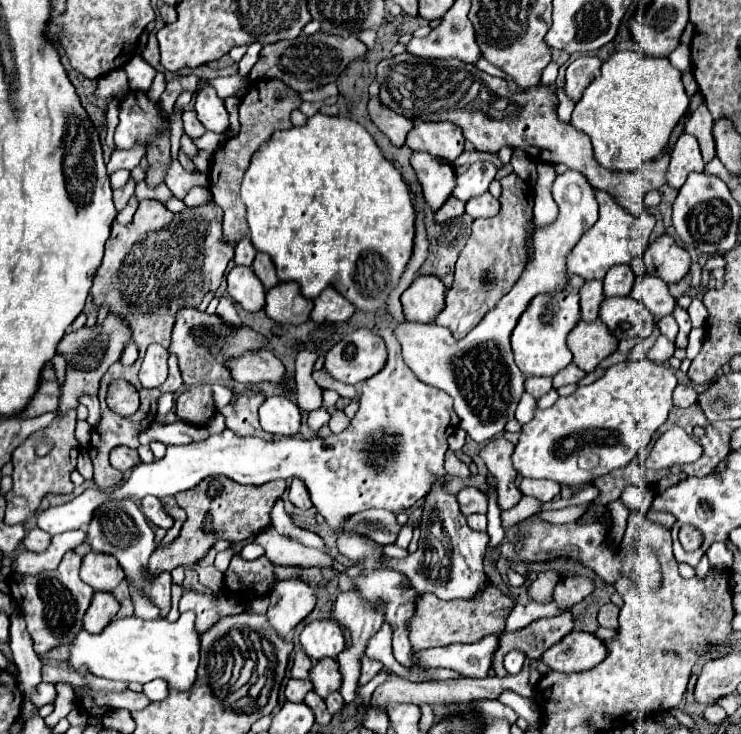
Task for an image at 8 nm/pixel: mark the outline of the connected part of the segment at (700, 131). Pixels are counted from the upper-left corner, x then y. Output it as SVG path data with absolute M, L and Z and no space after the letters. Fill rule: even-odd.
M700 103L698 109L692 113L692 117L686 121L684 133L698 139L704 163L708 163L716 155L716 149L714 149L714 143L712 143L712 115L706 109L704 103Z

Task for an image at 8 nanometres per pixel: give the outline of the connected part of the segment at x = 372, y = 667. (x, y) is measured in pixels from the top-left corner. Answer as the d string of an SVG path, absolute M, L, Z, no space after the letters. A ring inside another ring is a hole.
M364 657L362 659L362 675L360 675L360 683L358 685L366 685L384 665L380 661L374 661L370 657Z

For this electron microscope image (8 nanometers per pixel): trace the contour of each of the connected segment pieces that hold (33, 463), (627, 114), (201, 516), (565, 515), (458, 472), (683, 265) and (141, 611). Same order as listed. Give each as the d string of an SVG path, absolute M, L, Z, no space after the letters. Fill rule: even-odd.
M70 409L66 413L58 411L56 419L50 423L50 427L32 433L22 445L16 447L16 451L12 453L12 463L14 463L12 481L14 483L12 483L12 489L6 493L6 503L8 503L6 517L4 517L6 525L24 523L30 515L36 513L36 509L46 493L70 493L74 489L74 485L70 481L70 473L76 469L76 457L78 457L78 443L74 437L74 427L76 427L76 411L74 409ZM44 437L54 441L54 449L46 457L36 457L34 449Z
M636 51L614 53L606 63L602 63L600 77L596 77L588 85L584 97L580 99L580 103L576 103L572 111L572 127L590 137L594 159L602 167L610 171L634 171L640 169L644 163L656 159L664 151L670 133L688 107L688 95L684 93L682 81L678 79L680 75L682 73L666 57L648 57Z
M208 477L204 483L198 483L192 491L184 491L176 495L178 507L182 507L188 515L186 523L182 525L180 535L170 545L158 545L148 561L146 575L160 575L162 571L172 571L176 567L186 567L192 563L198 563L206 557L206 553L212 549L212 543L218 539L226 541L244 541L248 537L254 537L262 533L266 527L270 527L270 511L274 503L282 497L286 491L286 481L276 479L266 483L264 487L244 487L238 483L232 483L224 477Z
M588 503L586 505L578 505L578 507L566 507L566 509L558 509L558 511L540 511L538 517L548 521L548 523L572 523L578 521L584 511L588 511Z
M452 451L446 453L446 471L452 477L470 477L470 469L468 465L464 465Z
M660 235L644 251L644 263L648 275L654 275L670 285L670 283L678 283L688 273L690 255L670 235Z
M130 591L130 595L132 595L134 615L136 615L136 617L142 617L142 619L156 619L156 617L158 617L160 609L158 609L154 603L150 603L140 591Z

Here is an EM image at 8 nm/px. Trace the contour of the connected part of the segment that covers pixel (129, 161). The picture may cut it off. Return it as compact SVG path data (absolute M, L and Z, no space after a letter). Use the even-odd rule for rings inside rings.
M140 141L134 147L126 149L126 151L114 151L112 159L108 161L108 173L114 173L116 169L132 171L142 161L144 155L146 155L146 149L144 149L144 145Z

